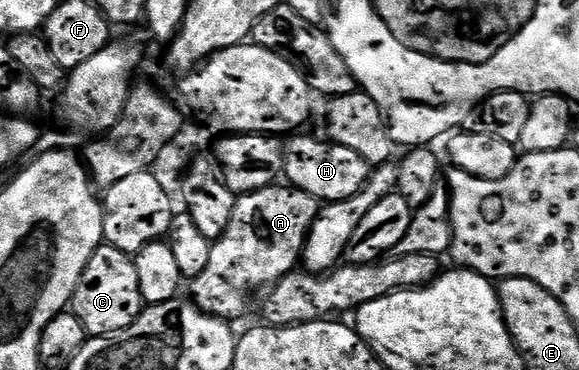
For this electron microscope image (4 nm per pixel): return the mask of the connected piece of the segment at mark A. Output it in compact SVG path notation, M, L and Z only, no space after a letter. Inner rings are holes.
M272 184L240 194L233 217L222 238L212 245L209 264L201 276L190 279L190 301L214 318L236 320L247 310L251 290L270 288L300 265L313 220L317 220L319 199L290 184ZM296 265L296 266L295 266ZM263 286L263 287L262 287Z

